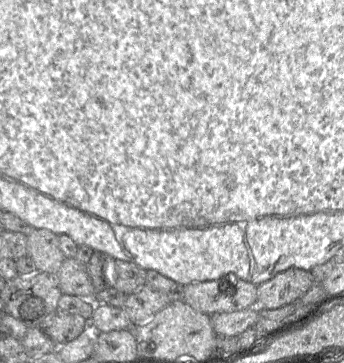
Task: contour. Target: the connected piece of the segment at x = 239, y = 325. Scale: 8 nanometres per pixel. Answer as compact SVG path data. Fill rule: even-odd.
M250 307L232 312L219 312L210 315L212 326L217 336L238 336L240 333L254 327L259 314L258 307Z

